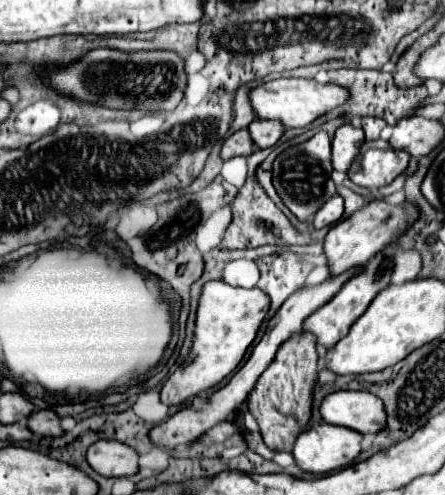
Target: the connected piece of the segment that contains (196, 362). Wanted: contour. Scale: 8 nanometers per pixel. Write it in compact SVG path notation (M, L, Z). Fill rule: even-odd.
M207 282L201 292L197 320L195 320L195 340L191 356L185 360L173 376L161 388L161 402L165 406L177 406L185 400L217 386L225 376L229 376L245 356L245 350L255 340L261 322L265 320L271 308L269 296L259 290L245 290L235 288L225 282Z

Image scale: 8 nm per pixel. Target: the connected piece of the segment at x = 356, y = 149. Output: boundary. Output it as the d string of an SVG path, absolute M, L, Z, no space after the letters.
M351 124L341 126L333 138L333 168L337 172L347 172L359 156L363 142L365 136L361 128L355 128Z

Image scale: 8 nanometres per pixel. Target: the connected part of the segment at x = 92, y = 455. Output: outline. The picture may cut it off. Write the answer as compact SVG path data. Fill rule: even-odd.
M99 440L89 448L87 460L95 472L99 472L101 476L107 476L107 478L133 476L139 472L137 450L123 442Z

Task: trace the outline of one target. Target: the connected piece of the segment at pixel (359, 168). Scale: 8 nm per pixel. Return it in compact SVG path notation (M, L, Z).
M367 148L349 170L349 178L365 188L387 186L409 166L409 154L403 150Z

